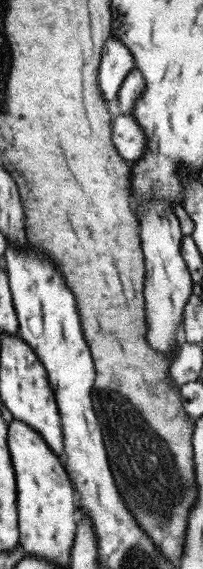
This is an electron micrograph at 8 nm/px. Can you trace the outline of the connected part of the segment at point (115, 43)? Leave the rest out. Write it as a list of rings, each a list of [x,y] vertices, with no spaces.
[[[109,37],[102,46],[101,60],[97,71],[98,91],[102,93],[108,108],[115,111],[116,93],[132,68],[132,53],[120,41]]]

